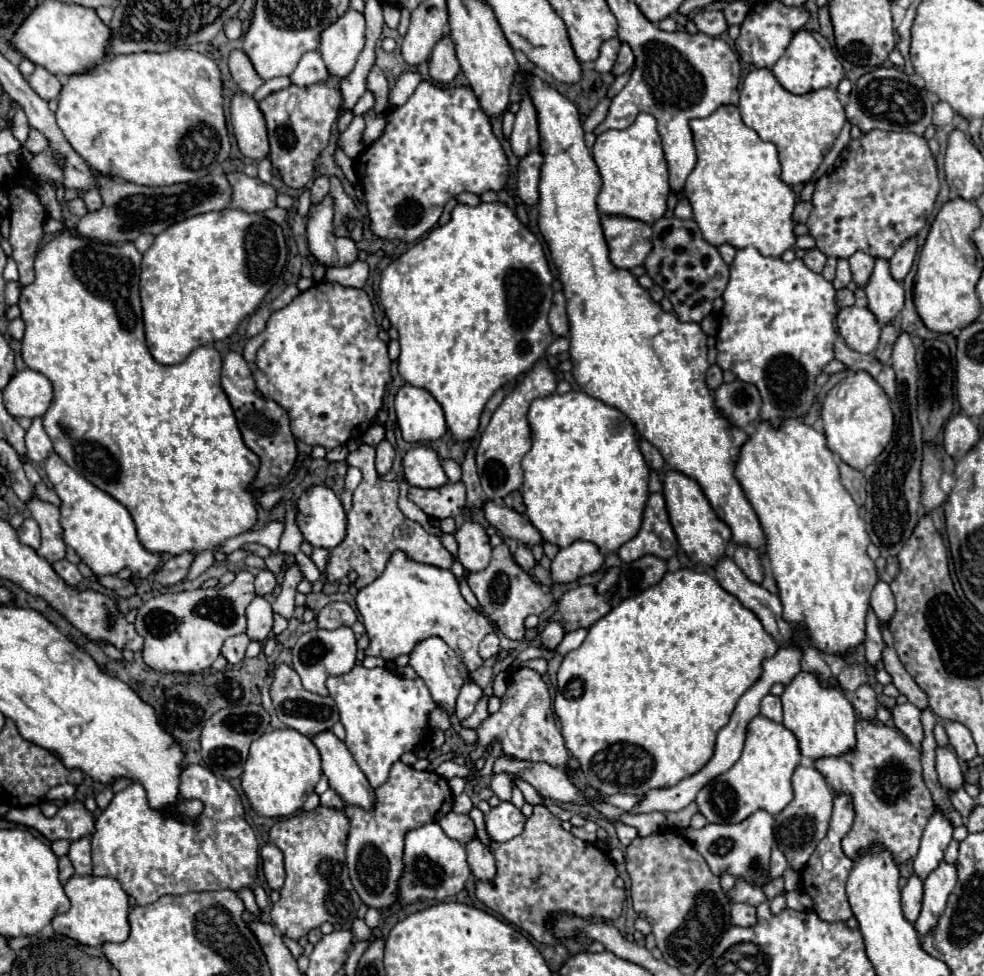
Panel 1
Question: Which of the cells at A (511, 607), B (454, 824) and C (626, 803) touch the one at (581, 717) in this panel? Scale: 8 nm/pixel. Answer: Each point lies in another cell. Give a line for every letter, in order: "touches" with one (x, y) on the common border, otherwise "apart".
A: apart
B: apart
C: touches (620, 793)

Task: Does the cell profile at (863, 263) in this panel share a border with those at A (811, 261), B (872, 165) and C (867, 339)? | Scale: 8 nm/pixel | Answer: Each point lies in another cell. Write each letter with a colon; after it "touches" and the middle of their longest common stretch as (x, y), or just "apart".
A: apart
B: touches (862, 251)
C: apart

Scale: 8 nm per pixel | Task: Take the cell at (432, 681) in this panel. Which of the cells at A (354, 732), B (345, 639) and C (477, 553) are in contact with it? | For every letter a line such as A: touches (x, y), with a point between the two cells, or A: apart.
A: touches (428, 690)
B: apart
C: apart

